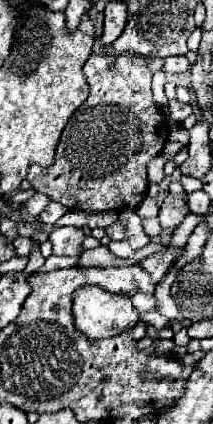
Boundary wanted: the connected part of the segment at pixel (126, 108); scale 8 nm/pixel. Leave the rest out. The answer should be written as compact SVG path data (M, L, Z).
M92 54L84 64L84 74L88 76L90 96L68 120L56 148L54 164L50 168L40 168L32 164L28 168L26 178L36 192L48 196L54 202L64 204L68 210L110 212L134 206L134 202L138 206L148 190L146 164L162 152L168 138L166 116L152 100L152 88L150 88L152 72L148 68L148 62L136 54L122 54L122 56Z

